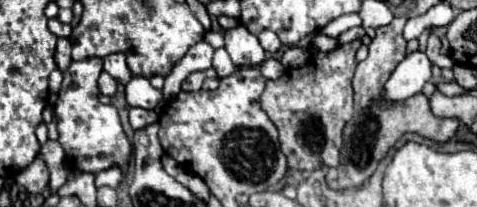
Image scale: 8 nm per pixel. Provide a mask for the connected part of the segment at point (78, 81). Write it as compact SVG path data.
M100 57L72 61L70 67L64 71L64 81L58 91L58 101L54 103L56 125L60 135L58 141L64 147L70 165L80 171L98 173L112 167L114 163L118 163L126 171L132 147L120 125L118 111L112 105L102 105L96 99L96 95L92 95L92 83L98 83L100 73L102 73Z

